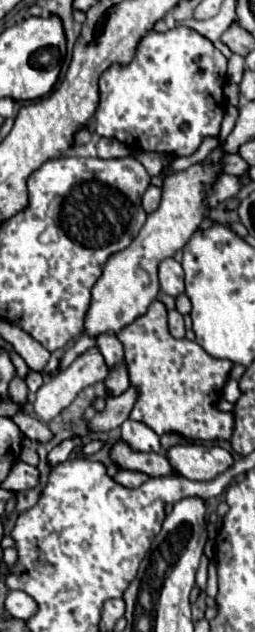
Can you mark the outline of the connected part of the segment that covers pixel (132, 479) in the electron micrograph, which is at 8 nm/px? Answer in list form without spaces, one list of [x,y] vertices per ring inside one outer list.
[[[119,470],[117,476],[115,476],[115,480],[117,480],[119,484],[125,484],[127,488],[137,488],[137,486],[141,486],[143,482],[147,482],[149,476],[143,474],[143,472],[135,472],[135,470]]]

